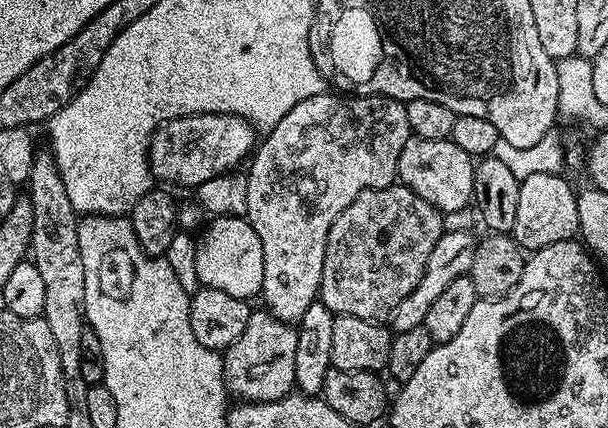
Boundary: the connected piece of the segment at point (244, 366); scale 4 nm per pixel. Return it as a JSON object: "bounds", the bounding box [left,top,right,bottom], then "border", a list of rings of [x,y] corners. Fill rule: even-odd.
{"bounds":[223,309,297,403],"border":[[[268,309],[250,310],[247,329],[223,352],[225,390],[234,400],[266,403],[282,399],[295,387],[295,341],[297,329],[292,323],[279,321]]]}

